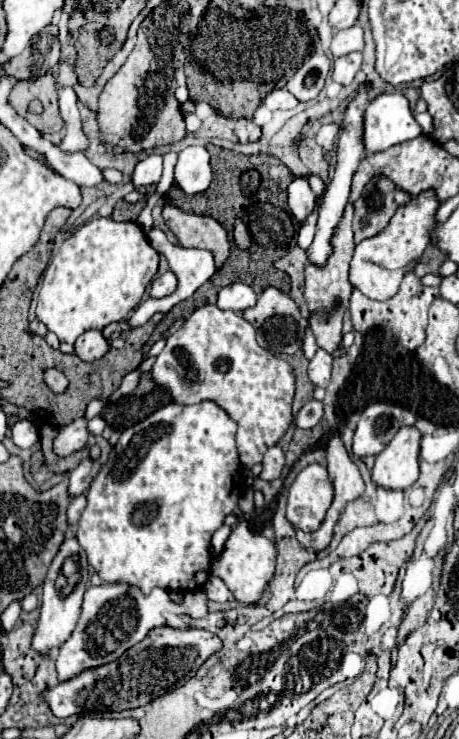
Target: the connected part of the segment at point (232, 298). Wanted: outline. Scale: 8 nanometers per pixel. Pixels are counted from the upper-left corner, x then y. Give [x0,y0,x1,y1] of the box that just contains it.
[216,282,256,312]

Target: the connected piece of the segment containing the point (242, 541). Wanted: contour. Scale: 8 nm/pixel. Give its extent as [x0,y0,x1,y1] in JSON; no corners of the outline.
[212,520,278,604]

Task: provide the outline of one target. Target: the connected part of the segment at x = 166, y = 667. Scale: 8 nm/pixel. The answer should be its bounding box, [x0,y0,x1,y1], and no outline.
[44,626,220,718]

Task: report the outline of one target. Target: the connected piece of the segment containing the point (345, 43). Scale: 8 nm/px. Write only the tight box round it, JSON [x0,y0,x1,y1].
[332,24,364,56]

